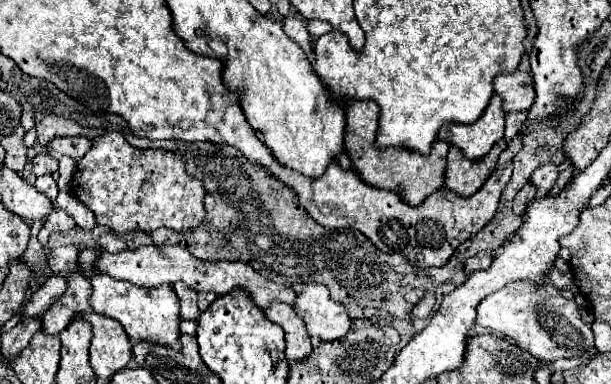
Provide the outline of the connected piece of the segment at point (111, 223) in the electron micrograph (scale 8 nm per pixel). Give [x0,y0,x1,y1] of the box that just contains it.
[70,133,206,235]

